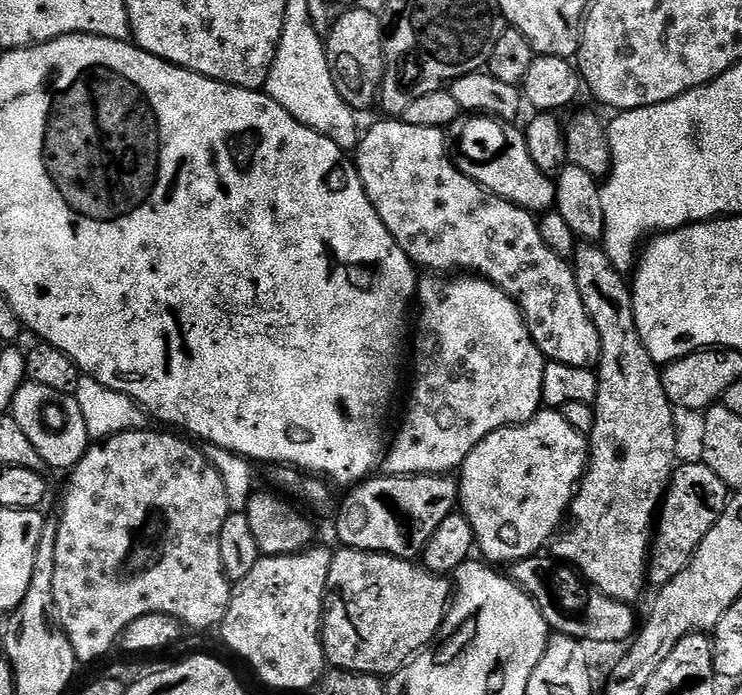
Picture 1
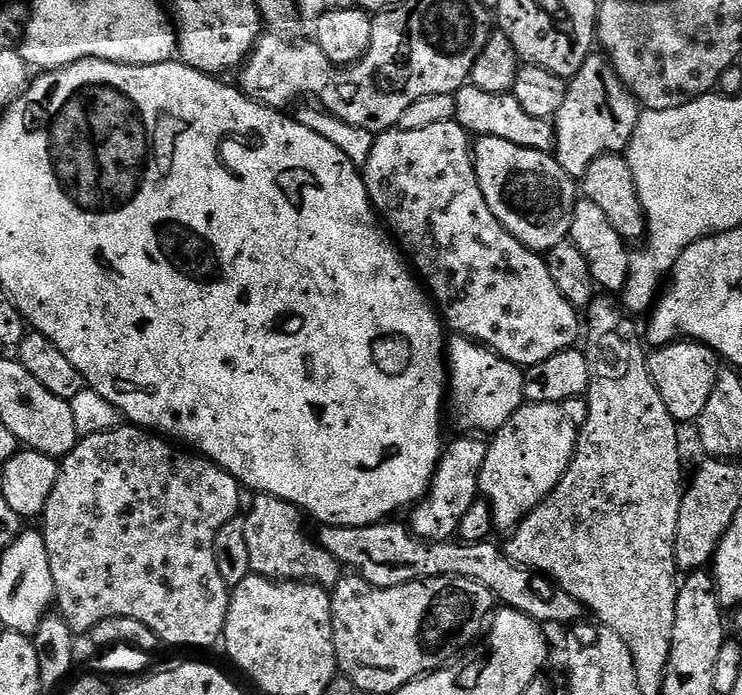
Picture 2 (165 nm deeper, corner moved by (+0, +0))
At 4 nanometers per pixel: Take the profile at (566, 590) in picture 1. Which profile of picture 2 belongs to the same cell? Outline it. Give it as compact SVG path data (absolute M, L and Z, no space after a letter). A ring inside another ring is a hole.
M381 522L366 526L334 526L326 524L315 533L317 542L326 550L326 554L334 554L338 562L349 573L361 576L370 586L375 588L393 588L409 584L415 580L429 580L453 576L454 578L470 578L474 582L482 582L486 590L496 597L505 608L513 608L529 616L541 625L568 624L581 619L585 615L584 605L574 600L555 580L513 564L503 547L492 540L483 540L477 544L463 542L426 542L413 536L407 523Z

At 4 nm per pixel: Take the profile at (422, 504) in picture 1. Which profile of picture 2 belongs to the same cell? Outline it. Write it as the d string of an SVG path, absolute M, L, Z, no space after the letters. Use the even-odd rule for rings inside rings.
M464 434L459 438L461 440L456 440L453 444L451 441L447 445L432 479L432 487L424 495L424 499L411 509L412 534L420 540L449 543L459 533L462 518L470 514L474 502L480 496L480 475L482 466L486 462L488 444L472 434Z

